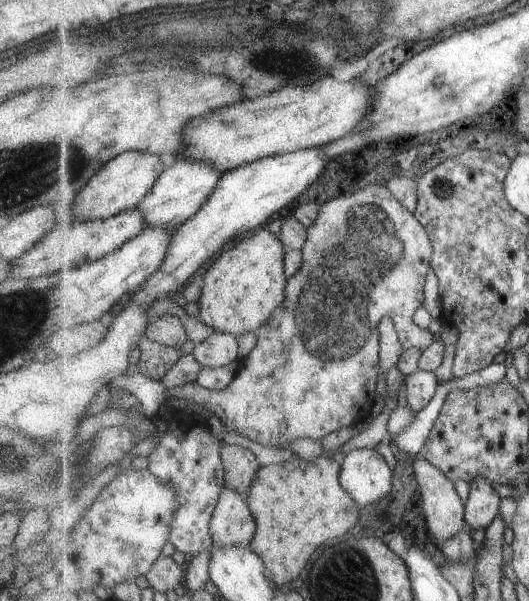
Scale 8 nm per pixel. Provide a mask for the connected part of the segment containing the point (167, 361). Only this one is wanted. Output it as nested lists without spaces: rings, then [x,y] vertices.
[[[146,335],[141,337],[140,344],[137,346],[140,350],[138,371],[158,380],[167,375],[167,371],[181,359],[183,354],[181,348],[151,341]]]

